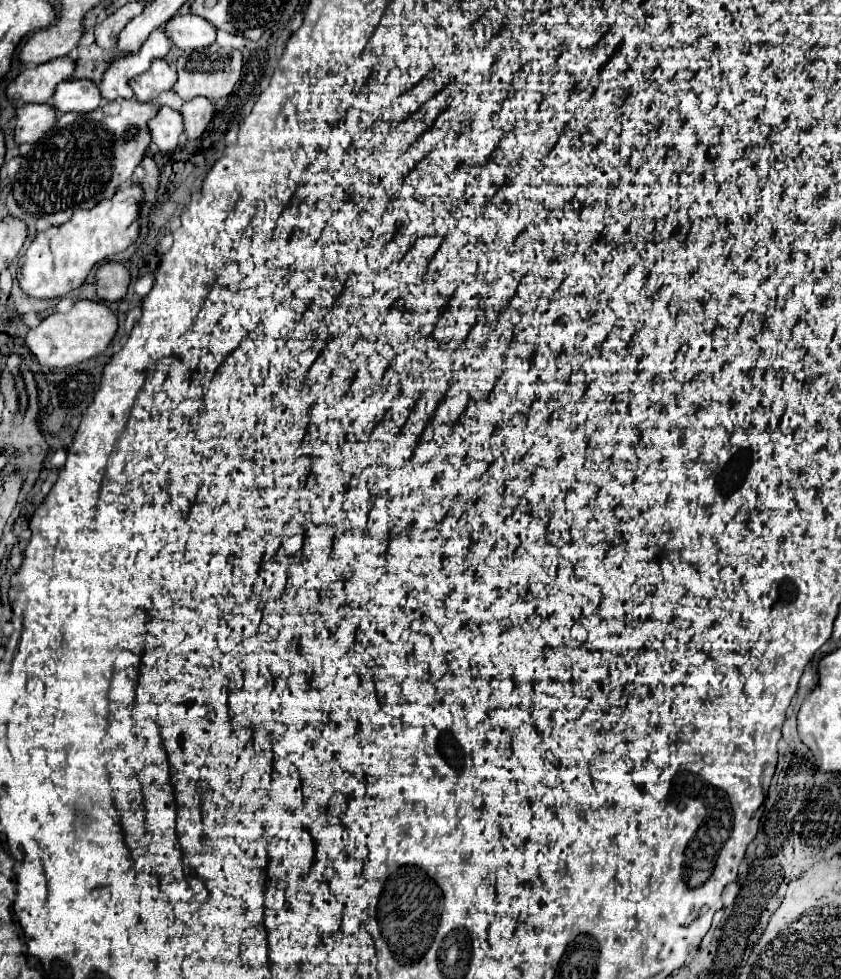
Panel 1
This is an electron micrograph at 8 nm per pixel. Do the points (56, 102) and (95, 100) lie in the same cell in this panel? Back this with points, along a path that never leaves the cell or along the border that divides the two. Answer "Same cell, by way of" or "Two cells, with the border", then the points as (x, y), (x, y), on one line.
Same cell, by way of (75, 103)

